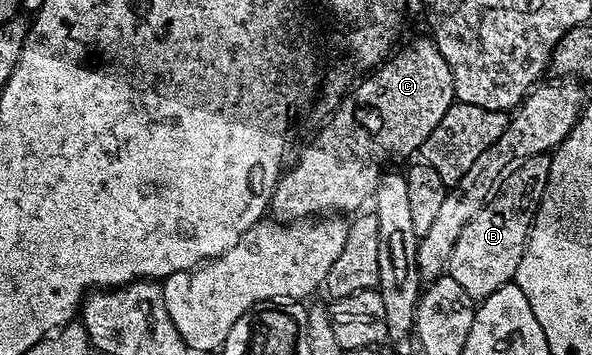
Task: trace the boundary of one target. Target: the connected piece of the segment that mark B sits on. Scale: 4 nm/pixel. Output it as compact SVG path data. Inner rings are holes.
M548 154L533 155L525 159L504 179L499 192L484 205L461 231L453 255L449 255L446 272L465 291L465 295L482 299L493 295L503 285L514 282L515 272L521 263L523 248L527 245L527 235L533 228L535 213L543 198L549 179L551 159Z

